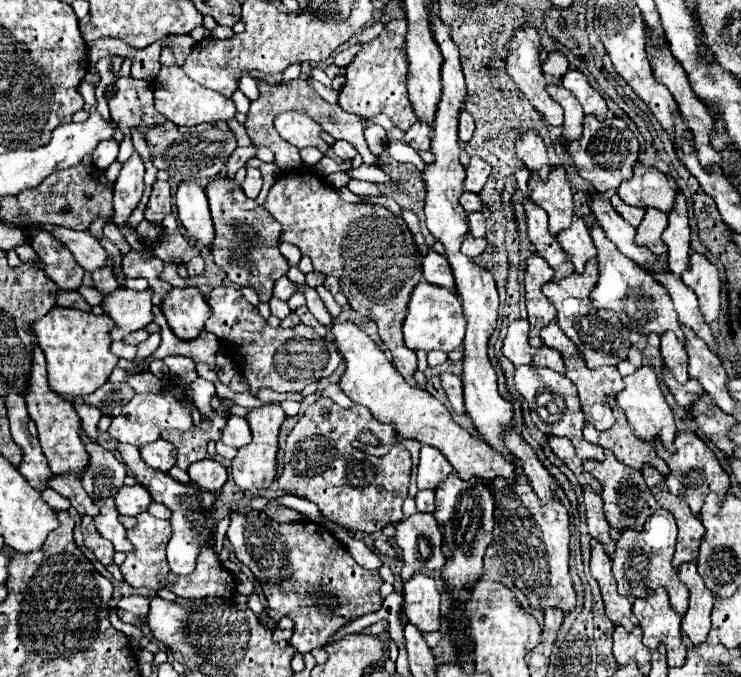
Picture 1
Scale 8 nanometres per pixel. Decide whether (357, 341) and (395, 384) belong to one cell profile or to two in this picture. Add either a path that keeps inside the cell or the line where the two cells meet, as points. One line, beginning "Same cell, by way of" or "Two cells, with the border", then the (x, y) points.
Same cell, by way of (366, 371)

